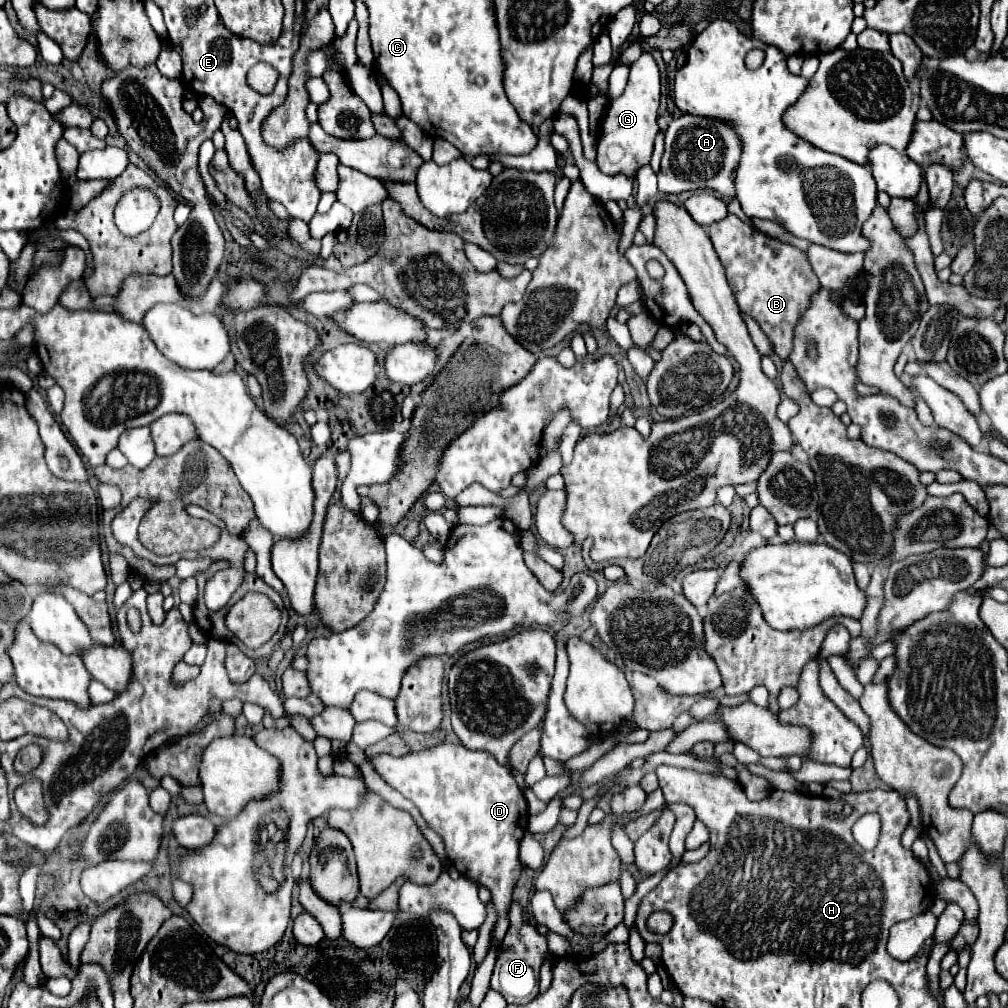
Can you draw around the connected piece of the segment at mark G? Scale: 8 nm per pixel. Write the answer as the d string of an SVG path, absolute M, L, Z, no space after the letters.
M641 55L629 73L627 87L621 97L611 99L607 113L601 123L597 137L597 165L605 175L627 175L635 177L637 169L647 165L653 155L653 141L659 131L657 109L659 109L659 67L651 55Z

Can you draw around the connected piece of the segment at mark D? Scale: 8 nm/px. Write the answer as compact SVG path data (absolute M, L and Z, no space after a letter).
M441 743L433 749L409 753L405 757L379 753L377 757L369 757L369 763L387 785L391 785L395 791L399 791L403 797L415 803L427 825L443 837L449 861L457 867L457 871L493 893L493 905L497 911L493 943L501 943L509 925L507 913L511 905L513 887L523 871L523 865L519 861L519 843L527 829L527 801L511 771L505 765L499 765L495 757L491 757L491 753L487 751L469 751L467 747L453 743Z

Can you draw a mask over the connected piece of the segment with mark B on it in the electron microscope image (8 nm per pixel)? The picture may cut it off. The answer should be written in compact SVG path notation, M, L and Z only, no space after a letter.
M735 215L709 227L713 247L727 271L727 281L735 293L739 311L759 323L763 333L771 339L779 359L789 359L793 349L793 331L801 315L809 309L811 297L821 289L807 255L789 243L781 243L753 225L743 223Z

